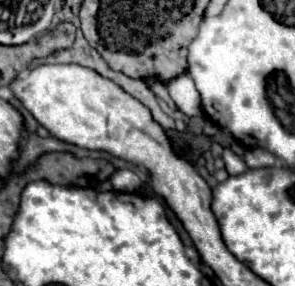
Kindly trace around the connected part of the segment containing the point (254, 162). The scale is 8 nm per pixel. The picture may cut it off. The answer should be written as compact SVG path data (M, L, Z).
M252 148L246 152L246 166L248 168L272 168L274 164L276 164L276 158L262 148Z

